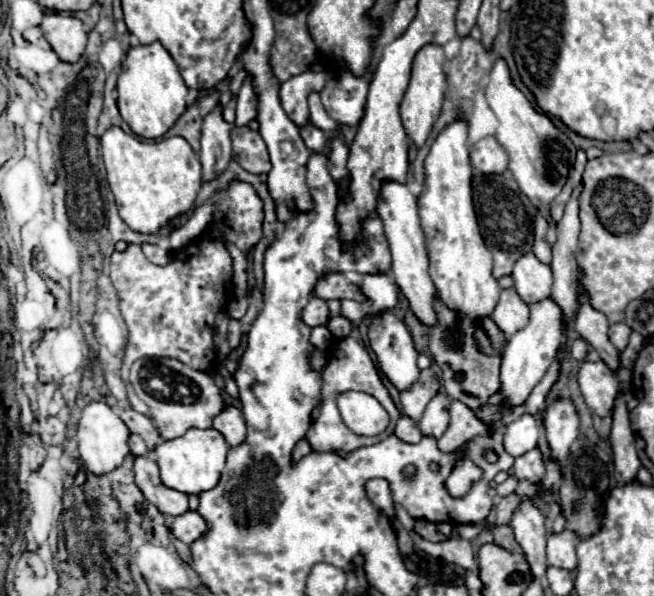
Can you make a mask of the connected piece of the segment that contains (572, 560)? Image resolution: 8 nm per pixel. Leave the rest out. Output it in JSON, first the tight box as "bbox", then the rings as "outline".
{"bbox":[547,530,579,570],"outline":[[[563,530],[559,534],[551,532],[547,538],[547,564],[573,570],[577,566],[577,554],[575,554],[577,542],[579,536],[571,530]]]}

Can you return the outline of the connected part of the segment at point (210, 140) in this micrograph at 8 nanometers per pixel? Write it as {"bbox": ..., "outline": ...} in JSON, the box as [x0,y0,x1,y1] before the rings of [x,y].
{"bbox":[199,106,231,182],"outline":[[[217,106],[203,120],[203,136],[201,136],[201,152],[199,162],[203,166],[203,182],[211,182],[219,178],[231,162],[231,124],[227,124],[221,116],[223,108]]]}

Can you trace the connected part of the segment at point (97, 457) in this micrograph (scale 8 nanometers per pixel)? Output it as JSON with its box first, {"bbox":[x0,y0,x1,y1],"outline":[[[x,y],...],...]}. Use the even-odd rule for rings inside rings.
{"bbox":[77,402,129,476],"outline":[[[91,402],[85,406],[79,426],[77,426],[77,442],[79,442],[81,460],[91,474],[103,476],[103,474],[119,468],[123,464],[125,456],[129,454],[127,440],[129,440],[129,428],[107,404]]]}

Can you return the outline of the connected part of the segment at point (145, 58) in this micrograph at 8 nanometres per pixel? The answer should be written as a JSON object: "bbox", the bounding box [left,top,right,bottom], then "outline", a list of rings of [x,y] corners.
{"bbox":[117,44,187,138],"outline":[[[159,44],[135,46],[127,52],[119,80],[117,80],[117,106],[129,128],[141,138],[161,138],[175,120],[187,110],[187,86],[177,70],[175,60]]]}

